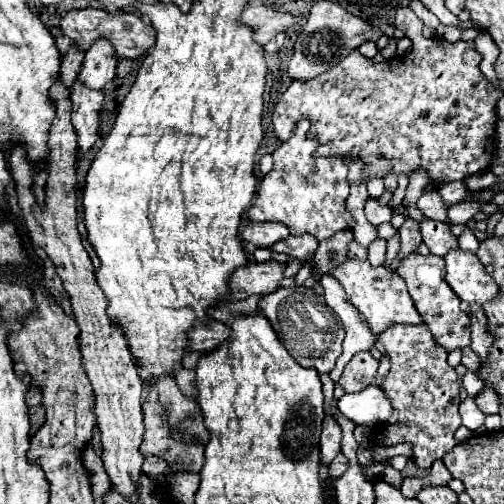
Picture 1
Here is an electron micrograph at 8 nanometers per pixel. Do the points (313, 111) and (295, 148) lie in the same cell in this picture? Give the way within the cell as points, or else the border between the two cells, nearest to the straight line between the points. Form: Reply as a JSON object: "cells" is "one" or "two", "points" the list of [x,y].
{"cells":"two","points":[[279,143],[289,141],[295,133],[298,122],[308,119],[310,121],[310,130],[307,134],[308,139],[318,142],[319,145]]}

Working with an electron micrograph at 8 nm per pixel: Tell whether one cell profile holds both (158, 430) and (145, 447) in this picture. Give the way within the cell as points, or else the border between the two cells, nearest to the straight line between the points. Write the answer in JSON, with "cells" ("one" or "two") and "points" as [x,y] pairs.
{"cells":"one","points":[[153,440]]}

